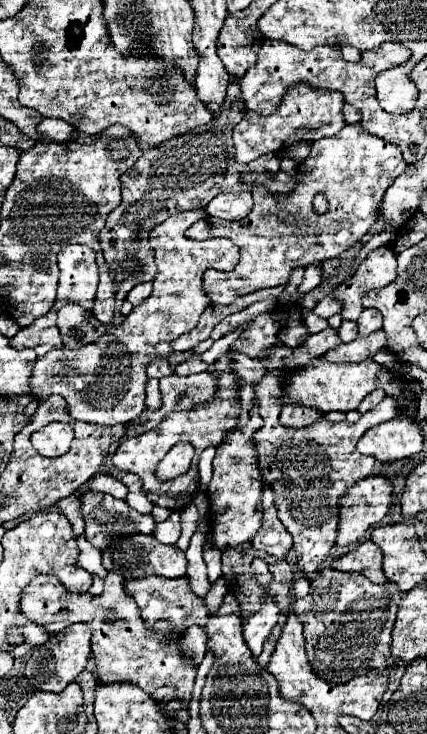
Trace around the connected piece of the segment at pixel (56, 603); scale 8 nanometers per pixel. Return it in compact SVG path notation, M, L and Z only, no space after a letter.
M107 574L105 592L97 598L89 594L69 594L65 588L59 588L59 584L61 582L57 578L53 580L53 576L37 576L25 588L25 594L21 598L21 614L41 626L51 622L89 624L93 632L91 650L101 682L131 682L147 694L153 694L153 690L161 686L173 686L179 690L179 700L183 702L183 706L189 706L197 668L181 656L177 638L171 640L171 644L165 644L167 632L171 630L169 622L159 620L155 622L153 630L145 628L139 616L139 606L133 602L133 598L129 598L129 594L125 594L123 578L119 574Z

